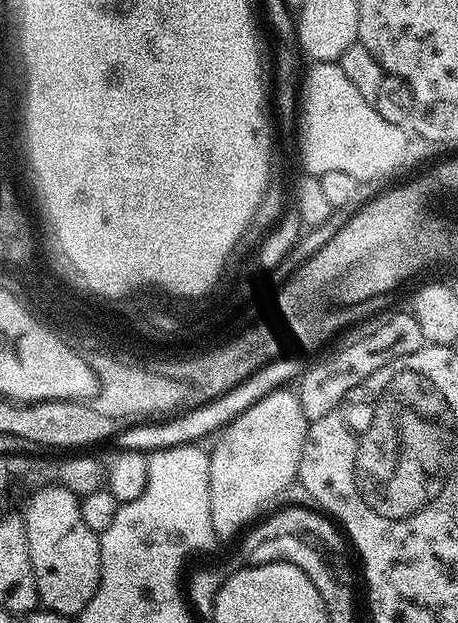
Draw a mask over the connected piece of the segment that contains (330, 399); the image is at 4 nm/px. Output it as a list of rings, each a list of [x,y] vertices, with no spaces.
[[[411,312],[396,313],[389,321],[384,321],[373,333],[352,341],[349,345],[341,347],[337,353],[321,359],[317,365],[309,364],[298,378],[298,386],[295,390],[296,398],[302,403],[302,411],[307,415],[309,422],[322,419],[322,415],[330,415],[362,379],[370,379],[374,371],[386,367],[394,359],[402,359],[402,355],[414,355],[425,345],[422,335],[422,327],[418,327],[418,319]]]

